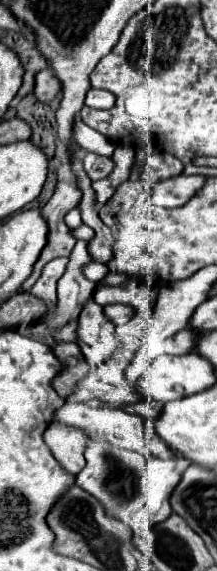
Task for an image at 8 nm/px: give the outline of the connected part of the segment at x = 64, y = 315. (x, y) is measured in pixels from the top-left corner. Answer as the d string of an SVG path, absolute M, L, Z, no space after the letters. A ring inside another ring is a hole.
M77 241L69 257L67 271L57 283L57 305L47 315L47 327L61 329L71 321L77 321L83 307L93 297L95 283L81 275L81 265L89 261L91 257L87 255L87 241Z

